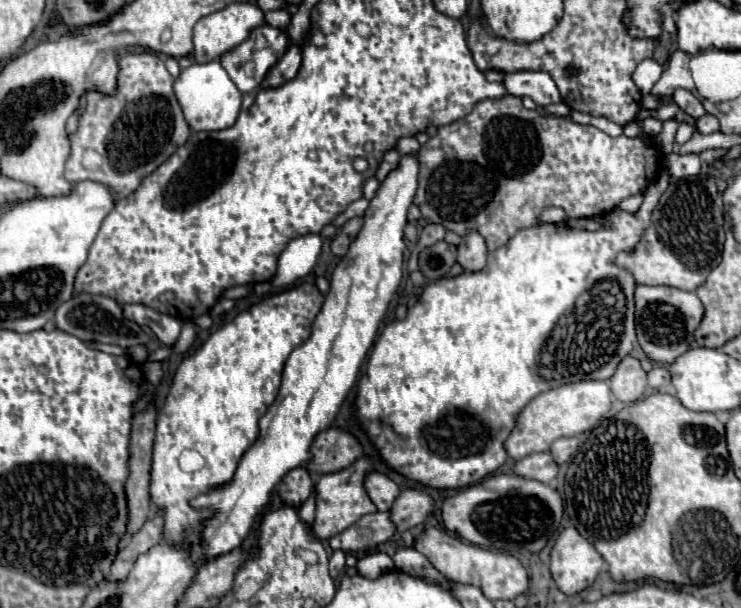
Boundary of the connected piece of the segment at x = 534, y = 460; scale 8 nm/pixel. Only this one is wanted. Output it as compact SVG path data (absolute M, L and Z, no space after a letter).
M539 452L539 454L529 454L521 460L515 462L513 472L517 476L529 478L529 480L539 480L543 484L549 484L557 476L557 464L551 460L549 452Z

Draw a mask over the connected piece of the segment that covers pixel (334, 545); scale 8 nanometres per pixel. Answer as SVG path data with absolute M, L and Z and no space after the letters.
M373 512L361 516L353 526L345 528L329 540L331 550L363 552L389 540L395 534L395 526L389 520L389 512Z

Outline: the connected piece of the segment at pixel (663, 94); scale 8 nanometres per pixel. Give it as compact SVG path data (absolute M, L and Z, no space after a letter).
M677 50L675 54L671 54L669 68L663 70L661 80L653 86L651 92L657 92L657 96L661 100L665 100L665 102L673 100L673 92L677 88L685 88L685 90L689 90L691 94L697 96L697 90L695 90L695 84L693 84L693 78L691 78L687 62L689 62L689 54L687 52Z

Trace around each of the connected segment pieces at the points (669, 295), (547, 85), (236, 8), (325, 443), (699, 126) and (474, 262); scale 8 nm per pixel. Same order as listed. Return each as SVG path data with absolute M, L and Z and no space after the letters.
M637 286L635 290L635 324L637 338L645 354L655 362L671 364L677 356L693 346L693 332L703 318L703 304L695 292L671 286Z
M521 70L521 72L509 72L503 80L505 88L513 96L529 96L537 102L537 106L547 106L561 102L557 84L547 72L535 72L535 70Z
M249 2L229 4L227 8L213 12L211 16L205 16L193 28L193 44L195 44L193 58L195 58L195 62L205 64L205 62L211 62L211 60L219 60L227 50L233 50L235 46L239 46L249 36L249 32L263 22L265 22L263 12Z
M327 428L311 444L311 460L305 464L309 474L331 474L351 466L361 456L359 442L343 430Z
M711 114L701 116L701 118L695 122L693 130L699 132L699 134L713 134L713 132L715 132L715 116L711 116Z
M477 232L461 238L457 262L461 264L461 268L465 272L479 272L485 266L487 246L485 246L485 240Z

